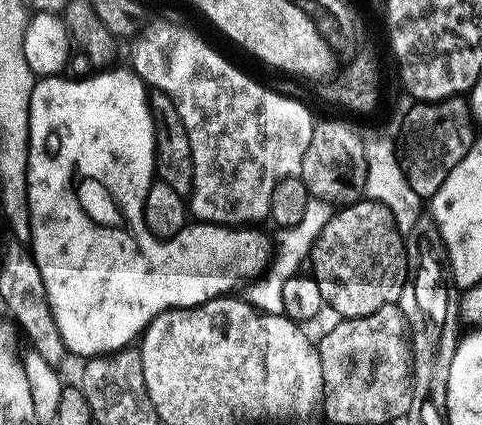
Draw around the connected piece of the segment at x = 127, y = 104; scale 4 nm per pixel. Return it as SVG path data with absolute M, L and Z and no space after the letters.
M102 69L91 79L62 79L66 77L42 77L34 84L34 92L30 98L30 164L28 165L28 173L26 174L26 196L28 197L28 205L30 206L30 241L29 246L32 248L32 254L36 265L40 269L40 277L44 277L44 289L48 293L48 305L52 309L52 317L56 317L56 325L60 329L60 335L64 337L64 343L68 345L70 351L76 352L77 355L83 357L93 357L96 355L108 355L116 351L120 351L131 346L130 343L139 338L142 332L161 311L170 310L170 279L162 279L162 251L158 251L162 240L155 239L153 233L148 229L148 225L144 225L144 197L148 197L148 189L150 184L155 182L154 173L154 114L150 111L150 101L148 98L148 88L142 82L142 78L138 76L133 69L125 69L126 71L110 71L114 69Z

